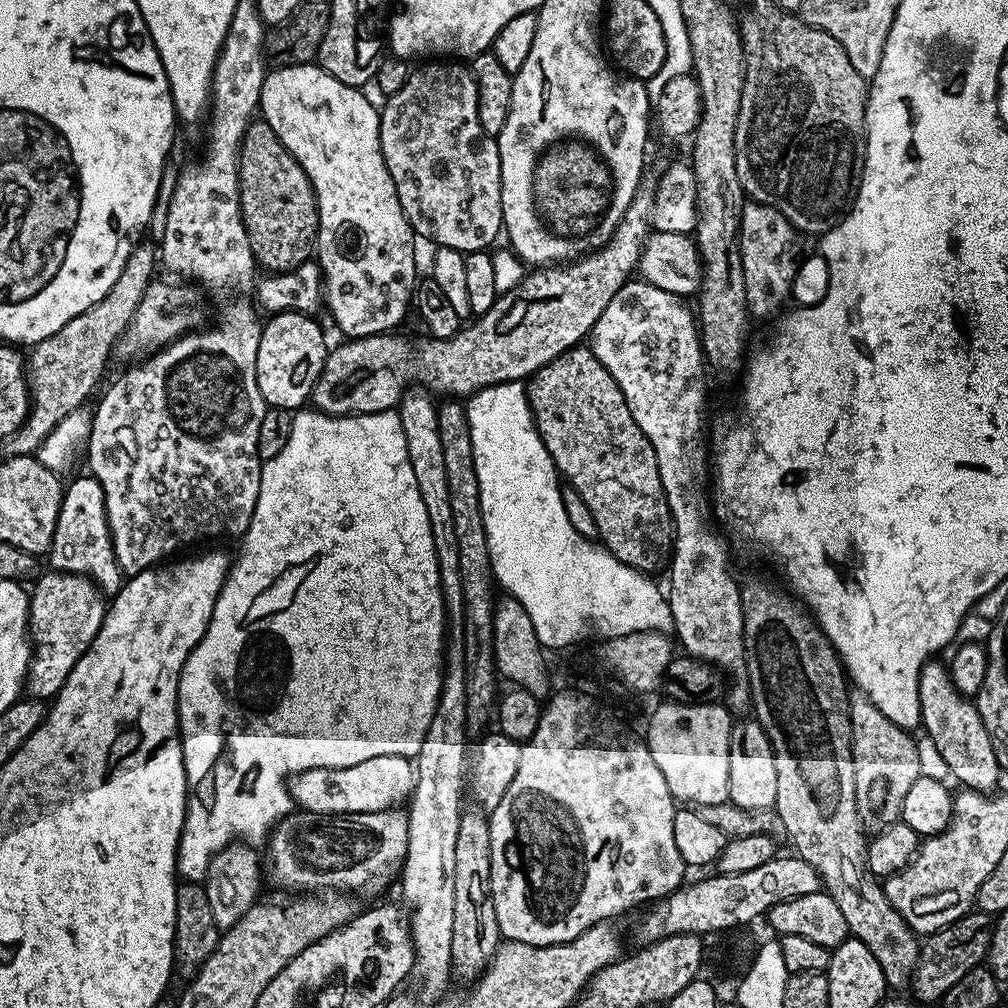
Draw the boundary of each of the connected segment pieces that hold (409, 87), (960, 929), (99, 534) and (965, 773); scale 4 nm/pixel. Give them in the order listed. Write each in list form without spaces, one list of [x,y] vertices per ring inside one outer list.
[[[424,62],[421,68],[413,67],[406,78],[406,86],[398,90],[398,94],[387,97],[385,108],[380,112],[380,149],[382,158],[386,162],[386,170],[390,170],[390,178],[398,190],[398,202],[402,202],[402,210],[410,222],[417,237],[433,240],[433,245],[441,248],[453,248],[465,254],[470,252],[483,252],[491,249],[496,239],[501,239],[504,227],[502,214],[502,186],[500,185],[500,155],[496,145],[496,137],[488,136],[482,130],[482,122],[478,122],[478,86],[472,76],[471,67],[460,62]]]
[[[973,910],[961,920],[955,920],[950,926],[933,932],[923,941],[920,960],[912,975],[910,992],[921,1005],[928,1006],[943,1001],[946,990],[956,985],[970,970],[981,967],[985,963],[990,946],[990,934],[994,920],[987,912]]]
[[[90,474],[83,475],[74,477],[69,484],[67,481],[52,546],[46,556],[52,559],[51,567],[55,571],[68,572],[71,576],[87,576],[105,597],[111,598],[120,592],[122,573],[114,558],[112,535],[106,518],[106,498],[100,483]]]
[[[929,662],[920,671],[920,719],[923,731],[928,731],[928,736],[932,739],[932,744],[936,747],[941,762],[952,771],[954,779],[964,783],[961,785],[965,789],[985,794],[995,793],[997,791],[996,783],[1000,780],[1002,765],[1000,757],[996,755],[996,748],[992,745],[990,734],[978,714],[975,703],[969,697],[962,695],[954,686],[947,667],[943,663],[936,663]]]

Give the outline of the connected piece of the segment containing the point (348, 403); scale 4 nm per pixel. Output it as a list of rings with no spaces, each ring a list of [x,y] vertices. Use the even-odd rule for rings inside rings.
[[[641,186],[636,191],[636,199],[632,205],[626,210],[626,214],[622,218],[622,222],[618,222],[618,226],[614,230],[612,240],[605,244],[603,248],[599,248],[596,252],[590,252],[586,256],[581,256],[578,260],[565,262],[562,264],[553,264],[551,266],[540,266],[525,278],[521,284],[513,286],[509,292],[501,291],[497,295],[494,306],[490,306],[490,310],[486,310],[484,316],[477,316],[471,321],[469,326],[461,327],[460,333],[452,338],[442,338],[434,340],[431,338],[423,338],[424,340],[407,340],[404,336],[396,336],[400,334],[381,334],[379,336],[358,336],[355,338],[345,339],[345,344],[340,344],[337,348],[333,347],[329,351],[327,358],[322,366],[322,374],[317,378],[316,385],[312,387],[312,395],[310,404],[315,411],[325,412],[327,416],[365,416],[366,414],[374,414],[375,412],[391,412],[400,403],[400,399],[404,396],[406,390],[413,386],[423,386],[429,393],[437,394],[441,392],[444,398],[471,398],[477,392],[481,392],[483,388],[489,388],[495,384],[511,384],[513,382],[524,382],[531,378],[542,366],[546,366],[550,362],[554,362],[554,358],[558,358],[558,354],[562,354],[566,350],[577,347],[581,342],[589,339],[594,322],[598,322],[598,318],[602,318],[602,310],[606,310],[606,306],[610,306],[610,298],[614,298],[614,294],[618,294],[618,290],[622,290],[622,286],[633,279],[634,273],[637,271],[640,263],[640,255],[644,249],[650,235],[650,221],[652,218],[653,205],[656,202],[656,193],[648,186]]]

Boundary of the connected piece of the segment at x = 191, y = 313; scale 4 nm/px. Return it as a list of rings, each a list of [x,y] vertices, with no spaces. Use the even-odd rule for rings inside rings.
[[[153,279],[152,284],[142,294],[138,308],[134,310],[134,318],[121,334],[120,341],[116,343],[115,359],[128,360],[124,362],[139,362],[151,356],[153,352],[159,352],[167,344],[177,340],[179,336],[205,327],[204,319],[208,316],[208,304],[204,301],[205,293],[192,282],[160,279]]]

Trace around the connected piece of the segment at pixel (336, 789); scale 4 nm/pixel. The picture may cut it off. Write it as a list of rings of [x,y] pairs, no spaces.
[[[383,756],[382,758],[366,758],[366,762],[358,762],[358,766],[349,768],[308,768],[288,780],[288,792],[292,795],[293,805],[297,809],[323,816],[338,814],[362,814],[363,812],[382,812],[387,808],[403,805],[411,797],[416,785],[416,769],[413,761],[406,756]]]

